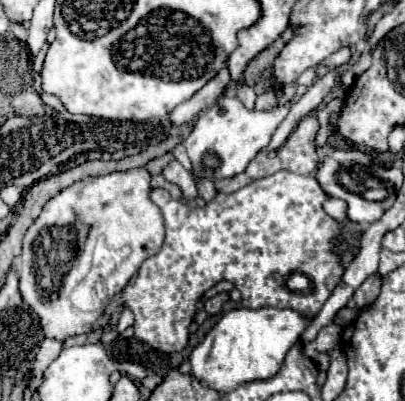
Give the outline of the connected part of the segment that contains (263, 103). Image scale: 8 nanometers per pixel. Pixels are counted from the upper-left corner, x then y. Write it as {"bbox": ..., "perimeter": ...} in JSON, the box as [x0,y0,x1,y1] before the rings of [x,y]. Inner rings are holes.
{"bbox":[254,91,278,111],"perimeter":[[[274,91],[266,92],[257,97],[254,108],[264,111],[275,107],[278,104],[276,93]]]}

